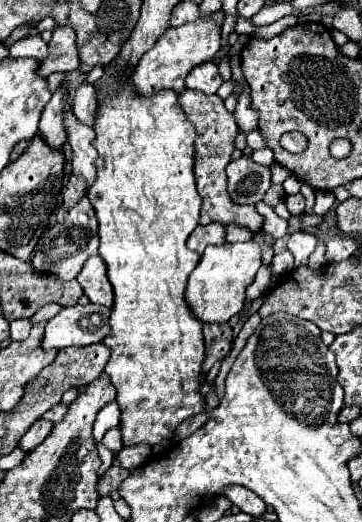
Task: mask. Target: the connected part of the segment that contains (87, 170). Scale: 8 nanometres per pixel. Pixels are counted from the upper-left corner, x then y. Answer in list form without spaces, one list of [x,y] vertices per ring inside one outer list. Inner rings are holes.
[[[66,105],[66,113],[64,113],[64,125],[66,125],[66,133],[68,133],[68,141],[72,145],[72,173],[76,177],[82,177],[86,181],[86,185],[94,185],[96,181],[96,159],[98,159],[98,151],[94,149],[94,129],[80,123],[74,115],[70,105]]]

